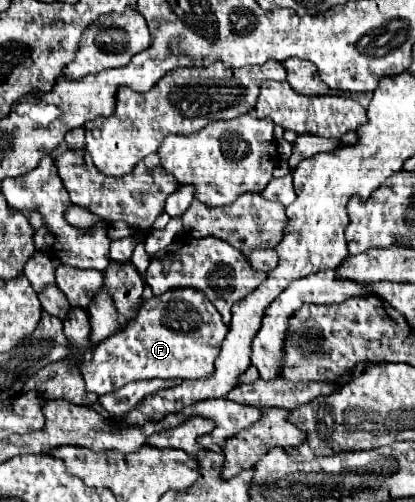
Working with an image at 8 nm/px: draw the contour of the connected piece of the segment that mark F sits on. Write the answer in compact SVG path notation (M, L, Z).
M177 288L161 296L153 296L143 302L137 318L115 336L107 338L95 346L93 356L83 362L81 374L85 378L85 388L97 396L111 394L135 380L147 378L205 378L213 374L213 362L221 350L221 342L227 334L227 326L221 320L221 314L207 300L207 296L195 288Z

